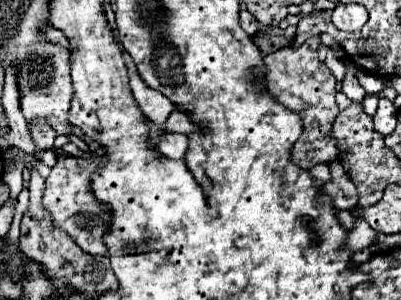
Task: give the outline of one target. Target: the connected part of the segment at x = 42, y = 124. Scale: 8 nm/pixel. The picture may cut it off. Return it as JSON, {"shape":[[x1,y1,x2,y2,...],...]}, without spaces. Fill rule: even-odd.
{"shape":[[39,120,37,124,31,124,29,130,31,130,33,142,37,144,37,148,41,148,41,150,45,150,45,148,53,148,53,140,55,140,57,132,55,132,45,120]]}

